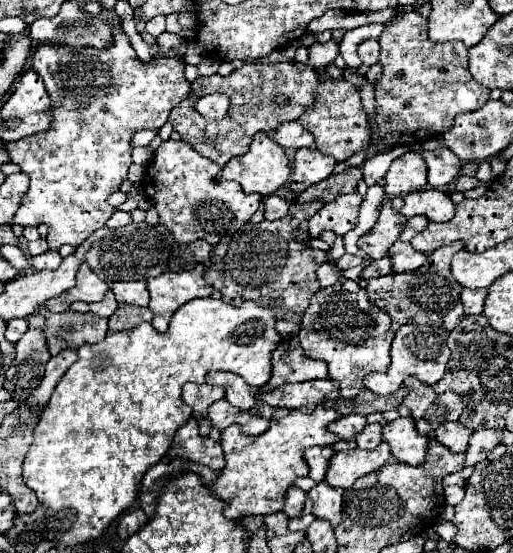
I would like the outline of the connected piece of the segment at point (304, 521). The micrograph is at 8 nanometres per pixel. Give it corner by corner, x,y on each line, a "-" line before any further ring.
306,498
302,514
300,514
298,518
292,518
288,528
290,528
292,532
296,532
296,530
306,530
312,522
314,522
314,514
312,514
312,500
310,500
310,498

